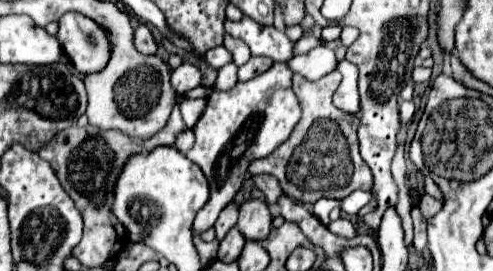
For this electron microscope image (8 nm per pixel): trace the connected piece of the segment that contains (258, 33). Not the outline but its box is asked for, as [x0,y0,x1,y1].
[224,17,294,63]

